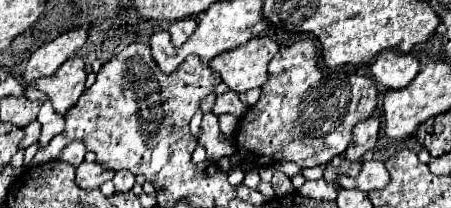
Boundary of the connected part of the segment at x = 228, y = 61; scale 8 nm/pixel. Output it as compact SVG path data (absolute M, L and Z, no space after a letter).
M254 37L244 45L216 55L210 65L236 93L262 87L268 81L268 63L278 53L278 43L268 37Z

